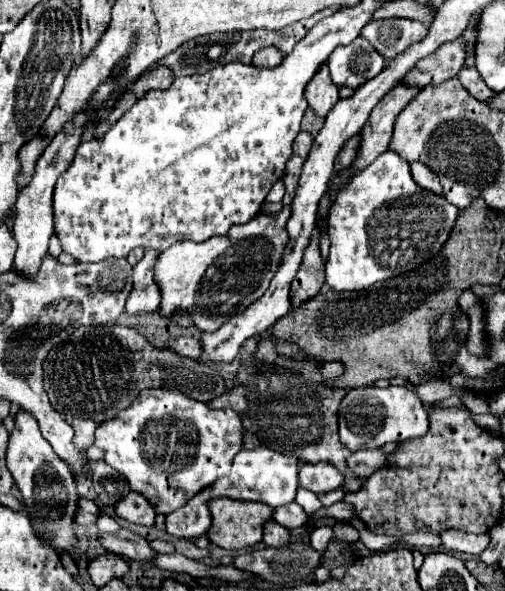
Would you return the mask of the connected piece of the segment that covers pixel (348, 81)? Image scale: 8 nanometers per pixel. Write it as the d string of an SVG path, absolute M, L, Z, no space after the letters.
M358 38L348 46L338 46L330 54L328 66L336 86L358 88L370 78L378 76L386 66L386 60L364 38Z

